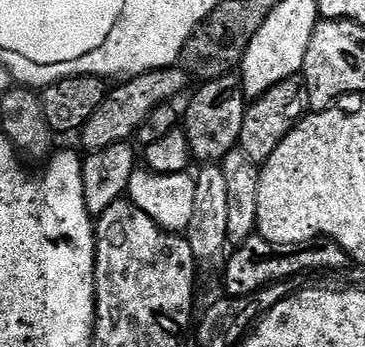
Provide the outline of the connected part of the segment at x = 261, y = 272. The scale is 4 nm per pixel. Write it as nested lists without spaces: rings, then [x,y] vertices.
[[[256,233],[238,244],[226,256],[222,271],[224,270],[223,283],[227,286],[226,294],[231,297],[245,297],[256,295],[262,287],[268,287],[271,283],[281,283],[295,275],[308,273],[307,271],[343,271],[346,267],[349,267],[349,260],[345,249],[341,249],[341,245],[337,245],[337,241],[332,239],[320,237],[310,239],[307,243],[273,245]]]

